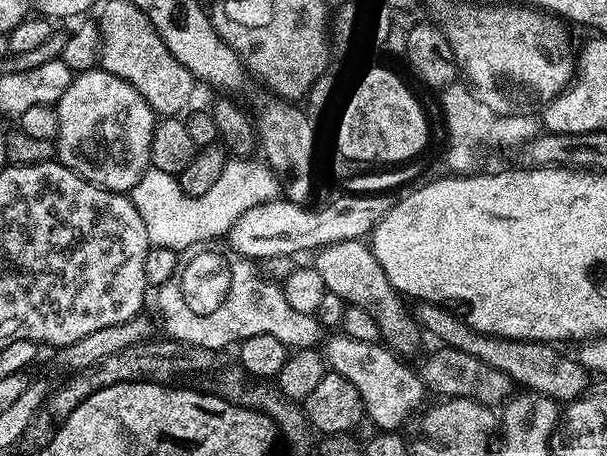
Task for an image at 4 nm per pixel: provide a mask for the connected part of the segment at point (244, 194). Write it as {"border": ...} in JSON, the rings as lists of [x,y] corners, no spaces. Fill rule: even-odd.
{"border":[[[229,160],[222,175],[218,175],[218,179],[214,179],[212,186],[200,197],[186,195],[173,174],[151,167],[145,169],[130,190],[130,196],[134,207],[138,207],[138,215],[142,215],[142,223],[146,223],[149,246],[191,250],[201,243],[211,242],[208,240],[220,232],[223,234],[244,210],[272,200],[278,191],[274,174],[266,164],[250,160]]]}

